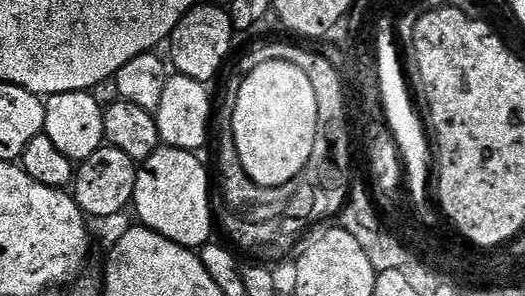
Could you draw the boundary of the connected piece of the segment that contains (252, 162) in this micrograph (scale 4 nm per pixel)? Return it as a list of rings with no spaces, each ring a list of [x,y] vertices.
[[[268,61],[252,69],[252,73],[244,76],[241,82],[238,96],[234,99],[234,116],[230,119],[230,127],[234,130],[234,147],[238,150],[236,159],[241,170],[246,178],[262,187],[281,189],[285,183],[293,184],[306,171],[318,132],[318,106],[312,81],[304,77],[304,69],[295,63]]]

